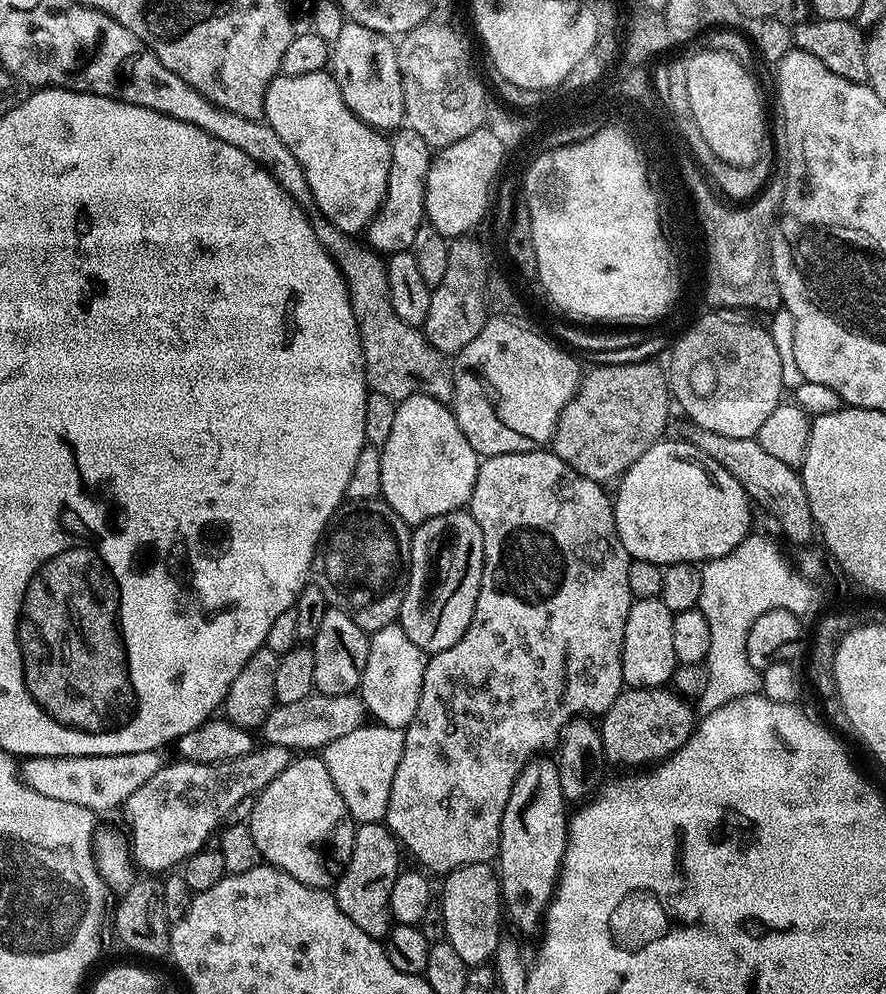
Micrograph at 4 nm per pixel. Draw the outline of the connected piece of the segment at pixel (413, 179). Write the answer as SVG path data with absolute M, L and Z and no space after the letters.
M401 126L391 133L390 136L390 174L388 175L388 189L384 195L384 201L380 204L380 211L376 213L375 220L372 221L370 228L371 231L376 231L376 241L374 241L375 247L380 250L385 250L389 253L393 252L406 252L411 249L412 243L414 242L414 234L418 234L421 224L425 223L426 217L424 214L424 183L426 182L426 174L428 173L428 167L432 161L434 152L433 149L429 148L426 138L421 138L415 130L407 126Z

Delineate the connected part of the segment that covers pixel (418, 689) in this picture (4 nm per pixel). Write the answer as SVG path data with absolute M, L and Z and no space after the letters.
M399 623L387 624L385 628L379 628L371 633L368 641L368 657L364 673L360 679L358 695L364 700L367 715L373 721L384 724L388 728L407 728L408 723L414 718L418 710L418 698L422 694L422 678L424 677L424 665L426 654L400 629Z

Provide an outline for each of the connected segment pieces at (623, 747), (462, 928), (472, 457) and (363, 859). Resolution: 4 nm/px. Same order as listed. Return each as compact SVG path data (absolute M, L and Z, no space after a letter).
M665 686L662 688L629 688L625 687L623 692L618 694L618 698L614 698L614 702L611 706L605 710L602 714L602 719L604 721L599 721L598 727L600 730L600 737L602 738L602 746L604 747L604 758L605 761L609 765L611 764L640 764L636 766L650 766L653 765L655 762L659 762L667 758L667 756L672 756L673 754L678 751L678 749L685 744L687 740L689 740L692 736L692 731L695 730L696 725L698 723L698 716L697 713L694 711L692 713L692 708L687 699L681 696L679 692L673 690L671 687Z
M491 863L471 864L447 873L444 880L444 897L438 900L444 919L446 943L454 946L454 950L469 966L484 966L491 961L502 935L500 929L500 912L502 916L502 897L500 894L500 878L497 869Z
M411 396L399 401L390 438L380 448L380 496L410 526L461 511L471 501L481 457L466 442L456 414L445 401Z
M387 823L361 824L356 829L354 850L346 870L334 885L334 895L342 914L358 926L358 930L366 930L374 939L383 941L394 923L390 910L390 890L394 890L394 882L402 871L400 865L402 848Z

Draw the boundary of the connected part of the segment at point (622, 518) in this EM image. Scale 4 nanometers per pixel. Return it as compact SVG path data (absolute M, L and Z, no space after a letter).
M662 438L650 446L650 450L646 450L646 454L642 454L642 458L638 458L638 462L631 464L627 472L619 477L620 489L614 492L614 507L616 532L622 538L622 546L626 546L631 559L661 566L696 564L722 558L753 531L753 505L738 478L734 478L730 470L722 470L722 466L718 466L710 454L698 450L691 439L668 439Z

